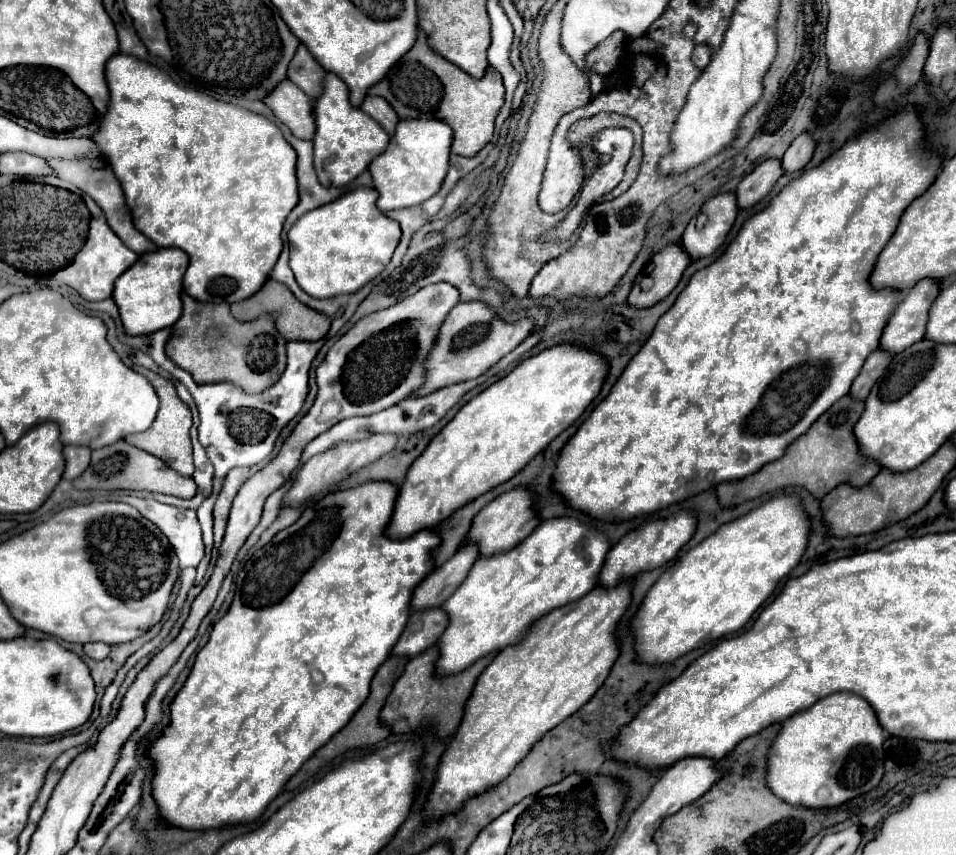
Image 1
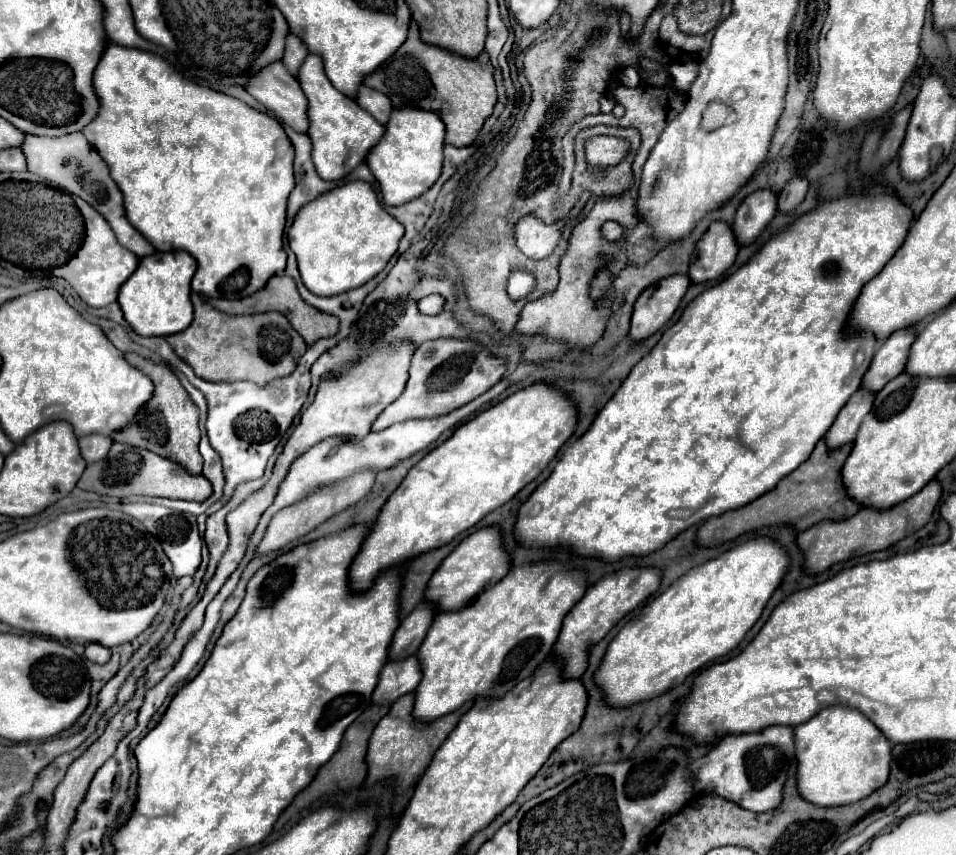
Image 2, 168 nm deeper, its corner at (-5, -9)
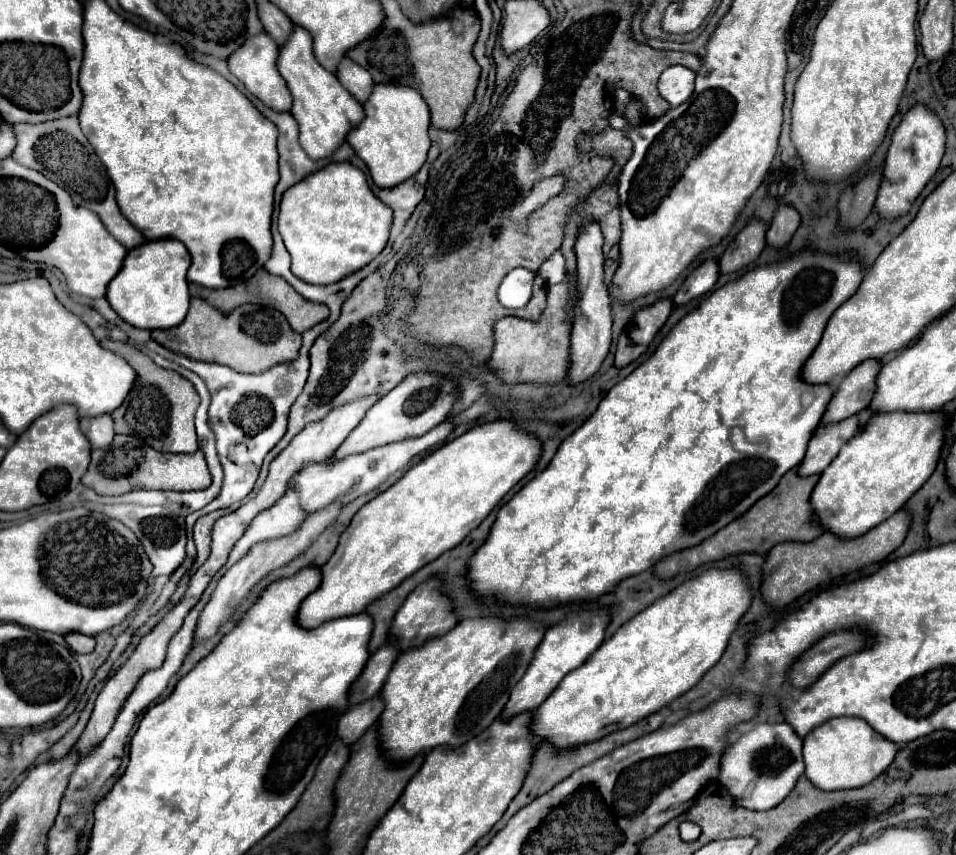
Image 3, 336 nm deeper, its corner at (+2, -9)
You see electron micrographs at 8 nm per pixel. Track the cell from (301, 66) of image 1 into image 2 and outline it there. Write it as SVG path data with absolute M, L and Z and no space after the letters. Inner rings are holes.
M288 34L286 38L286 52L284 52L284 58L282 58L282 64L286 66L286 70L292 74L292 76L298 76L298 66L306 60L306 46L302 40L298 40L294 34Z

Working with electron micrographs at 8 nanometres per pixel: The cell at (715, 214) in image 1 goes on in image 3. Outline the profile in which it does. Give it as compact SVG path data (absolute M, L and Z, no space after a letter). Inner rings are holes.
M707 260L705 264L701 264L691 276L687 276L687 280L681 284L679 292L673 296L673 304L675 306L683 306L703 294L707 294L713 284L719 278L719 266L715 260Z

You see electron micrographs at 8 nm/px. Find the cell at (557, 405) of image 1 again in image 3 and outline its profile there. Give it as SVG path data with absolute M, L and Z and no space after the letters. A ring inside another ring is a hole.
M511 420L487 422L475 426L453 442L437 448L415 464L389 490L367 502L351 520L347 530L339 536L335 554L321 566L321 586L311 592L297 612L297 624L313 630L323 622L365 612L365 608L383 594L397 588L405 578L421 570L425 564L439 558L443 552L455 548L463 538L477 528L501 498L537 464L541 444L535 436L521 432Z

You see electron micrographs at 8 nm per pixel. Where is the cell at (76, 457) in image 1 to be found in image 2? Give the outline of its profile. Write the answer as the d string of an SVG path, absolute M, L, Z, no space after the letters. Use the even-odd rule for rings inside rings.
M90 434L90 436L84 436L82 440L78 440L80 444L80 454L82 458L86 460L86 464L94 464L94 462L100 462L110 446L112 446L112 438L106 438L106 436L100 436L100 434Z

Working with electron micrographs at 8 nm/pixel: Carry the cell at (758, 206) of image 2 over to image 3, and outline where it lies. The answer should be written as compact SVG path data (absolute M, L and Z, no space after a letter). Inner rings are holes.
M751 220L721 256L719 274L731 274L749 266L759 258L763 248L765 248L765 224L759 220Z

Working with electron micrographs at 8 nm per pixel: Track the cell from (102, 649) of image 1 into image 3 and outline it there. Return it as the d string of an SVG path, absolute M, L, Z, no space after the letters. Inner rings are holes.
M69 632L63 638L65 638L67 646L73 652L79 652L79 654L89 654L95 648L95 640L91 636L85 636L85 634L79 634L79 632Z

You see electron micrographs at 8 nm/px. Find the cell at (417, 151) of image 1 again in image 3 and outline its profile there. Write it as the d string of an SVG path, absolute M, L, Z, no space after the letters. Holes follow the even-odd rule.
M373 84L373 92L363 104L365 118L347 134L347 142L367 164L373 182L379 188L391 188L417 174L427 158L429 140L429 108L423 96L409 86Z

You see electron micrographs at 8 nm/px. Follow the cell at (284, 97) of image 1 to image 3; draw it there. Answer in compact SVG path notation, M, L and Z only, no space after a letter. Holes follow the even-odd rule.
M263 30L263 34L259 34L259 38L251 38L251 42L245 42L243 48L235 50L235 54L231 54L231 58L227 58L227 62L229 62L229 70L245 84L245 88L253 96L263 100L273 110L287 112L291 108L291 94L285 86L283 78L279 78L277 54L279 54L277 42Z

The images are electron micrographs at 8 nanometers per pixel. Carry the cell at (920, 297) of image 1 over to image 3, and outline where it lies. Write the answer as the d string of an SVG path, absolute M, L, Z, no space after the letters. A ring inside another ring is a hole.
M871 360L863 362L863 366L859 364L851 374L847 374L839 382L833 400L827 404L821 422L841 422L843 418L849 418L867 408L875 392L875 380L879 368L881 368L879 362Z

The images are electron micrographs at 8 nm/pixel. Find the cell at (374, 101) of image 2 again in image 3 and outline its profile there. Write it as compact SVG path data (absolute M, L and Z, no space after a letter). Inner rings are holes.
M343 56L343 60L339 62L337 66L337 78L339 82L351 90L351 94L355 98L359 98L359 102L363 104L369 94L371 94L371 88L373 88L373 80L371 80L371 74L367 74L367 70L355 62L351 62L349 56Z

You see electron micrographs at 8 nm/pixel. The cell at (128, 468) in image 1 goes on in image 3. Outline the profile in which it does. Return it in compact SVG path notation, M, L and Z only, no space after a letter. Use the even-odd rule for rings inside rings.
M117 434L109 450L93 450L93 460L81 480L97 494L125 494L133 488L159 488L159 490L203 490L211 484L211 474L201 450L197 454L165 454L157 452L139 438Z

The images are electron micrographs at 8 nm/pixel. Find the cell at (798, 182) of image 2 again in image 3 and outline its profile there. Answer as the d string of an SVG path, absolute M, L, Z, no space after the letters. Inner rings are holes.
M793 206L779 208L775 212L771 228L767 230L767 246L775 248L775 250L785 248L789 244L791 236L795 234L797 226L799 226L799 214L797 214L797 210L793 210Z

